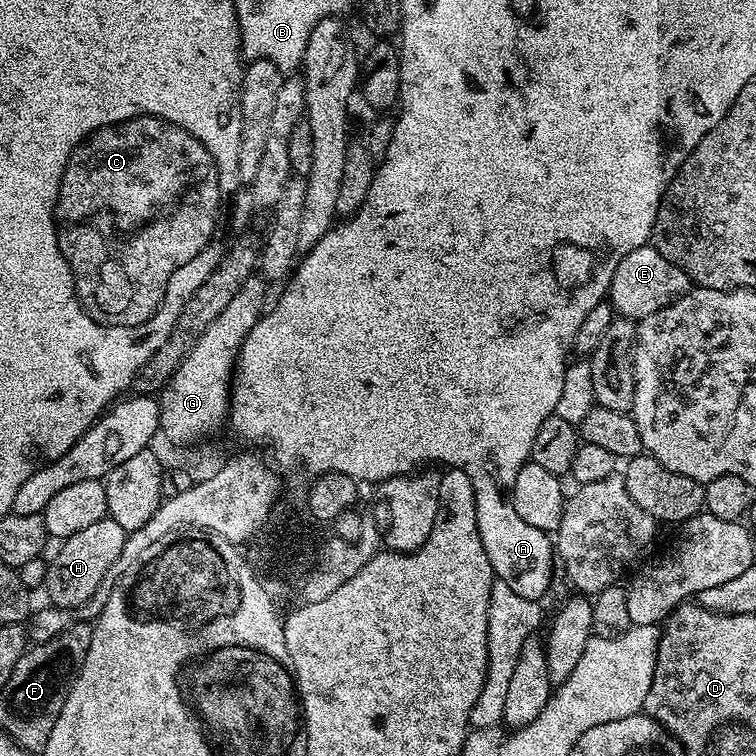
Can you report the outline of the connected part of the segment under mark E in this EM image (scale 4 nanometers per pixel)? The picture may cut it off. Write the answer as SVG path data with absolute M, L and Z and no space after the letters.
M645 246L630 250L630 254L626 254L622 262L618 262L614 278L608 287L607 299L621 317L638 322L664 308L677 296L683 296L689 287L690 281L685 272L678 270L674 262L666 262L666 258L662 258L656 248Z

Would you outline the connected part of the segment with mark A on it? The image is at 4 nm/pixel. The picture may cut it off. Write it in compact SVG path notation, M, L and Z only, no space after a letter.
M480 468L466 470L474 486L476 495L476 518L480 522L482 546L490 558L495 579L506 582L515 594L528 600L539 601L540 595L552 582L552 560L554 564L554 540L549 533L538 530L538 526L530 526L514 510L511 486L496 484L490 474L486 476Z

